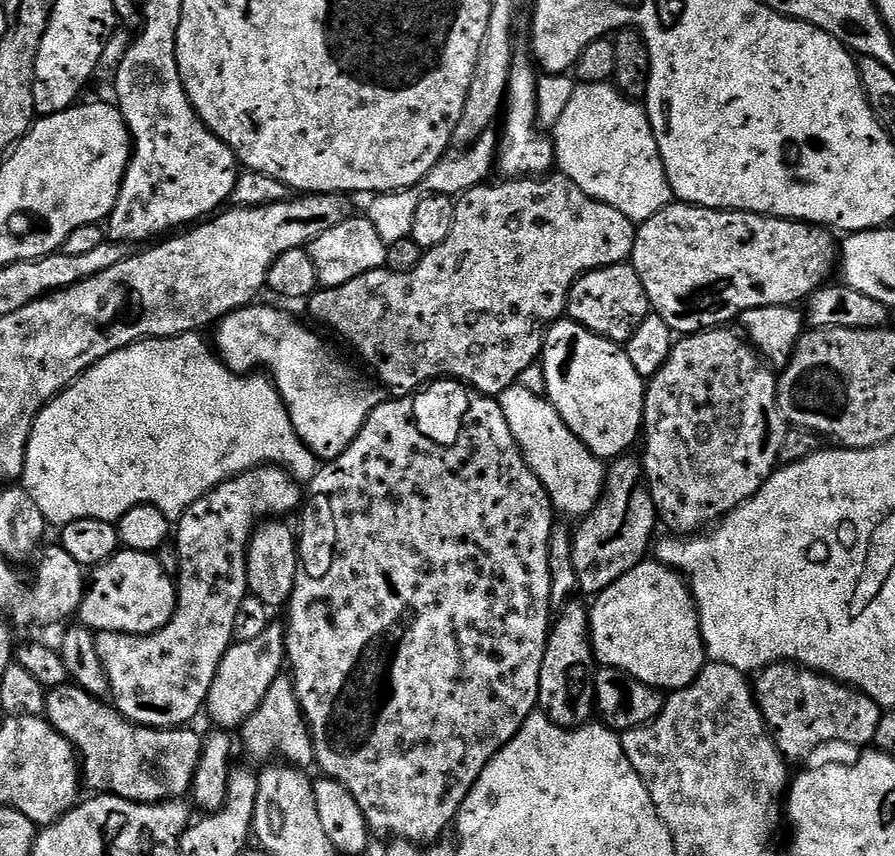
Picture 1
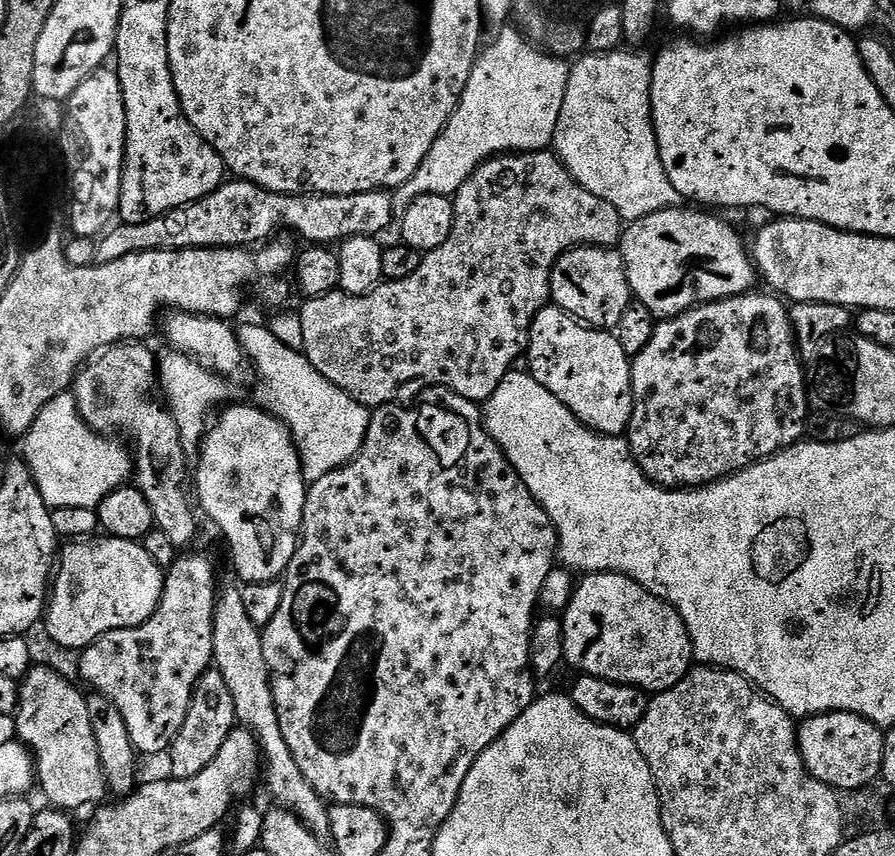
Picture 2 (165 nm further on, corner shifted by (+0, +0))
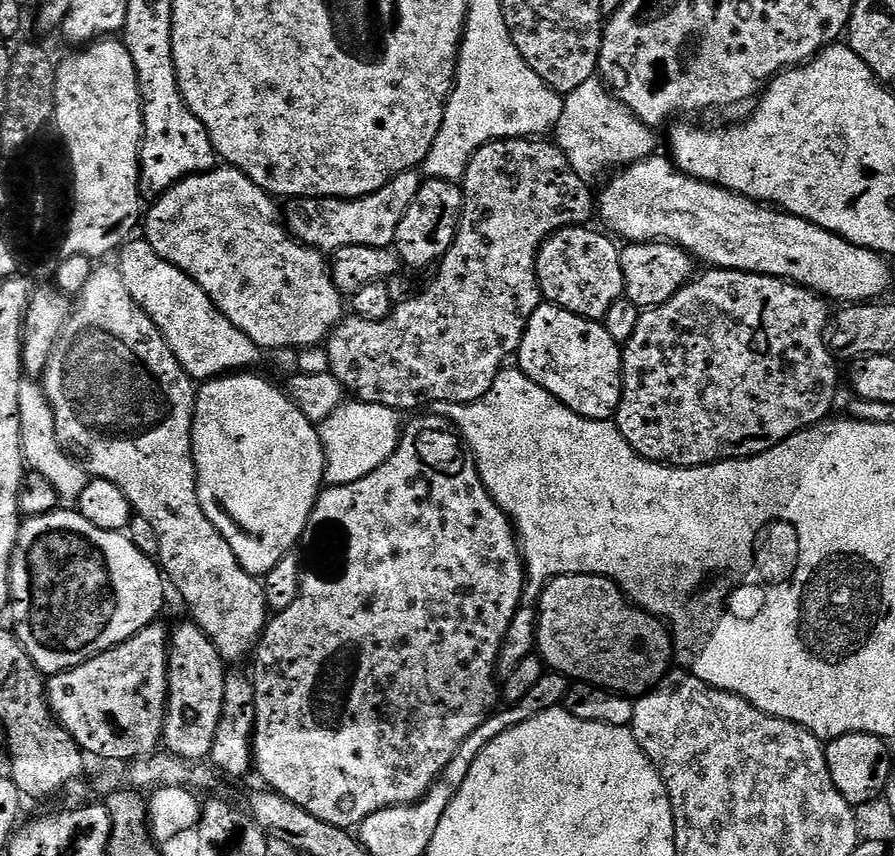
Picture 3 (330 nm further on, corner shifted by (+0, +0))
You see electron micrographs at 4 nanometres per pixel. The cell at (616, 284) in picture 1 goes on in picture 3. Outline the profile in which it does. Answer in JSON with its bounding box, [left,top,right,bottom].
[536,226,624,321]

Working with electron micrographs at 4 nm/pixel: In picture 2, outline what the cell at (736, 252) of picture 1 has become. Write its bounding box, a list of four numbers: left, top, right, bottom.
[618,206,758,316]

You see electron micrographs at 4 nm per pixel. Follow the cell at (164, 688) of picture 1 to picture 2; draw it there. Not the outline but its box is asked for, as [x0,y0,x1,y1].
[79,554,218,756]

